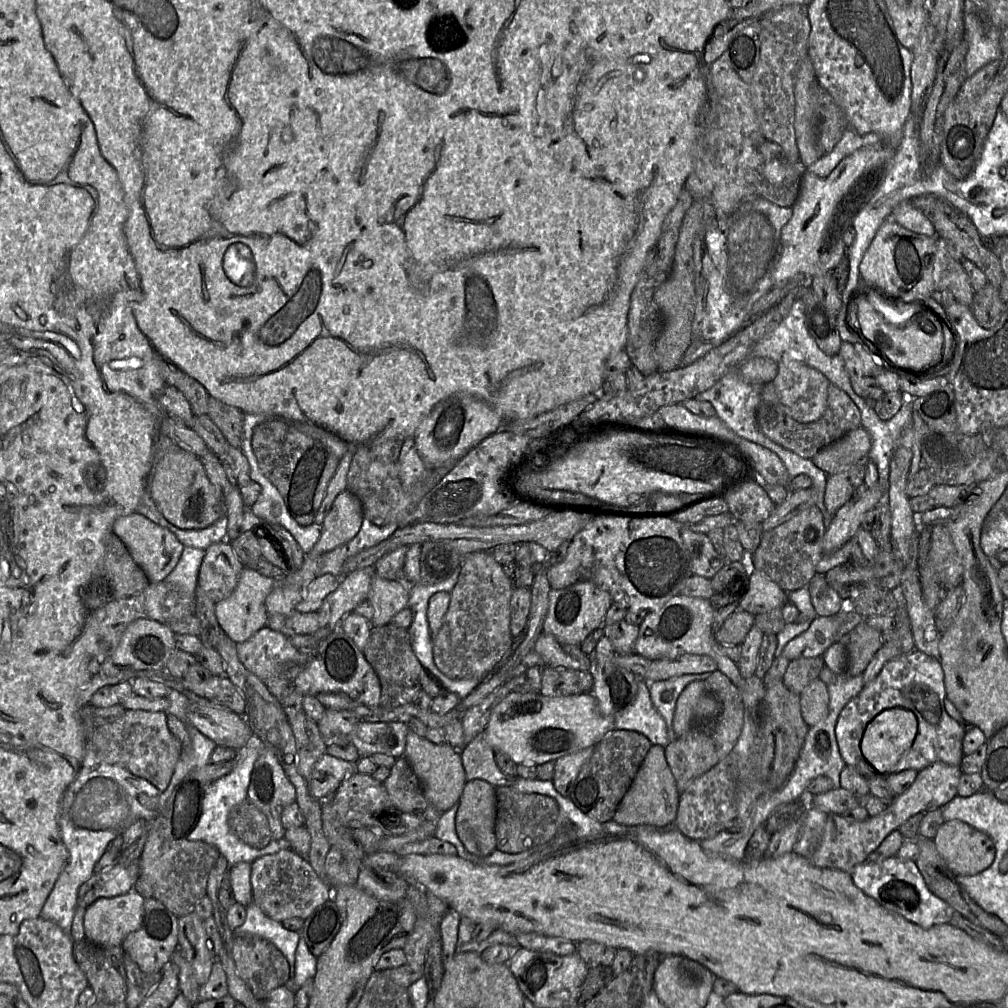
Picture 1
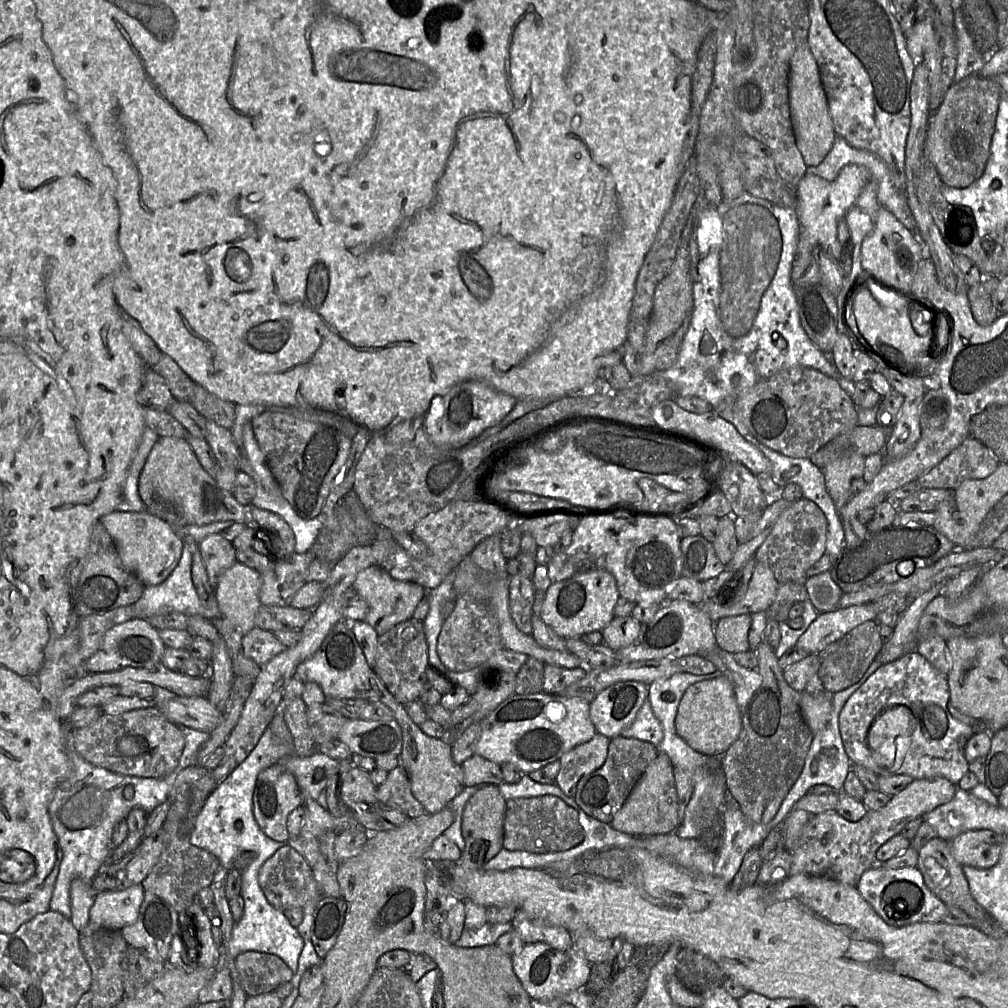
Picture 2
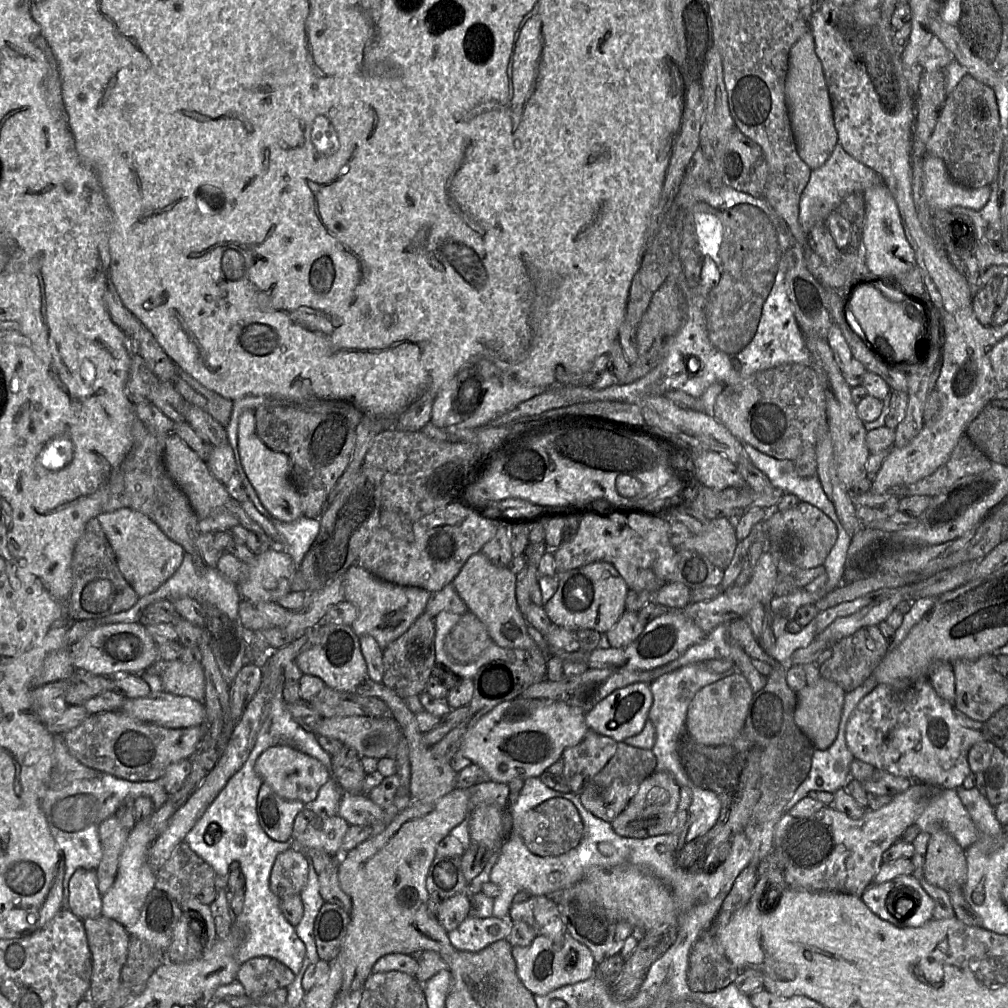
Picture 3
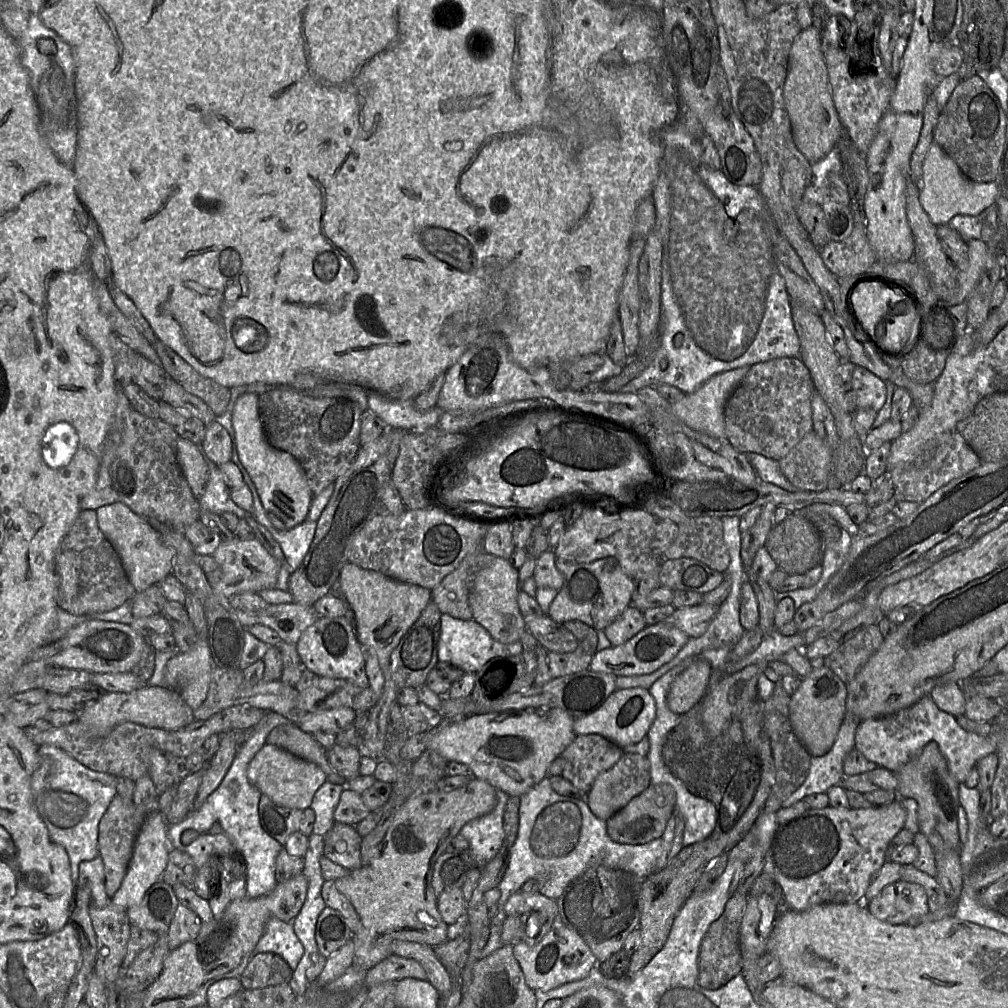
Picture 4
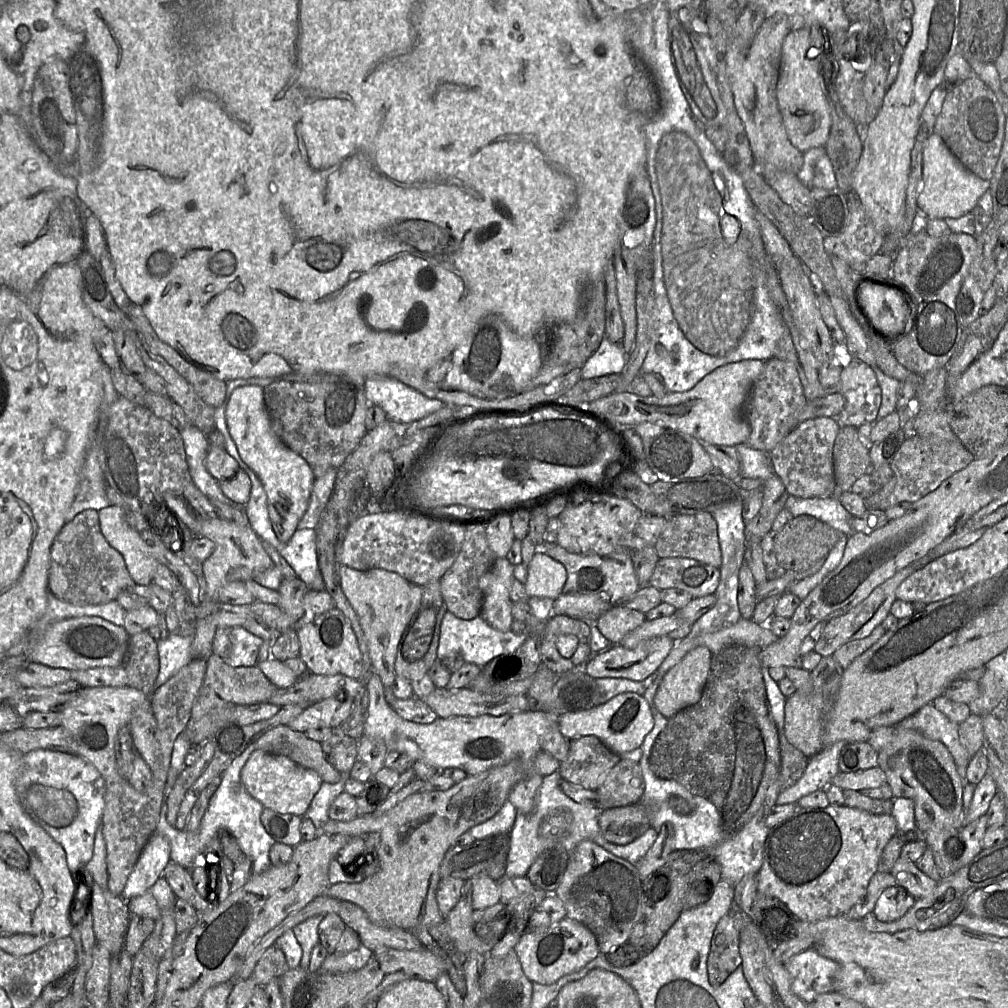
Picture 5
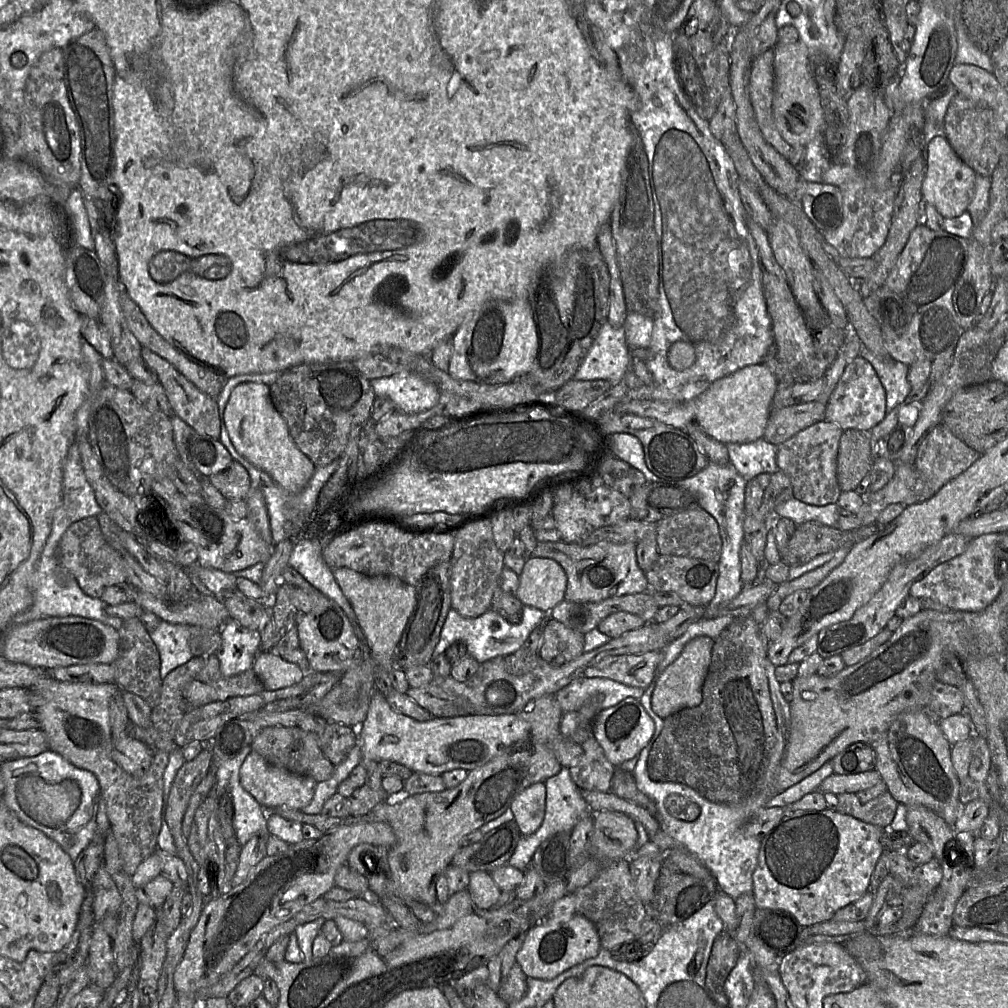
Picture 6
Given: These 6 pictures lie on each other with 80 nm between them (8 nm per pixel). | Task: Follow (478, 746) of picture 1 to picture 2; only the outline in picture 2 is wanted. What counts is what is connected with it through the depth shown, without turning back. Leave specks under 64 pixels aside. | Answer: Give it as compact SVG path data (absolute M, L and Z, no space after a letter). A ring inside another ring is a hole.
M475 753L465 760L462 768L465 787L484 784L499 786L504 783L500 766Z

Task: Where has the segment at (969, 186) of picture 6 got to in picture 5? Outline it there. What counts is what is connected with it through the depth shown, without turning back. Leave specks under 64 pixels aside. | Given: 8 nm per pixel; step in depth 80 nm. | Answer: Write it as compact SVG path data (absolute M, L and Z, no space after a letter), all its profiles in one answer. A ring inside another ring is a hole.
M930 134L924 149L923 181L917 204L922 214L931 219L952 219L965 216L990 188L989 181L967 170L951 152L941 136Z

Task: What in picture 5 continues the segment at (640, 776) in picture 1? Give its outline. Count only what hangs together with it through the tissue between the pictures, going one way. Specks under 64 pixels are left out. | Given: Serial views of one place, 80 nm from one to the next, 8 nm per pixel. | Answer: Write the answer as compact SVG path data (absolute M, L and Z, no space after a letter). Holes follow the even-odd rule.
M641 802L603 810L598 823L603 837L616 845L632 843L651 827Z

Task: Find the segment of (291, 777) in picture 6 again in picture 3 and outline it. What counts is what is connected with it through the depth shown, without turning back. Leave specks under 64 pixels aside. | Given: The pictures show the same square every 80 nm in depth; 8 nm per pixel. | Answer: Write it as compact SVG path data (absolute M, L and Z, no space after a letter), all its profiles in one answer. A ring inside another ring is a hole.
M286 745L269 747L257 758L254 769L272 790L286 800L298 800L305 805L314 801L319 789L330 779L330 770L315 757Z

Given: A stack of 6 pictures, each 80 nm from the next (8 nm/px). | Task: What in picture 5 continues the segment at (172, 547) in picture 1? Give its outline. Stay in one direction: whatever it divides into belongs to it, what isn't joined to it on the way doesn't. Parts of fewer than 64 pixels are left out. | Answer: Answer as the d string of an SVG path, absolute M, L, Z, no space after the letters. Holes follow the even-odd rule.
M110 505L99 510L98 517L102 535L122 555L135 585L151 584L160 563L149 554L138 532L129 526L124 510Z

